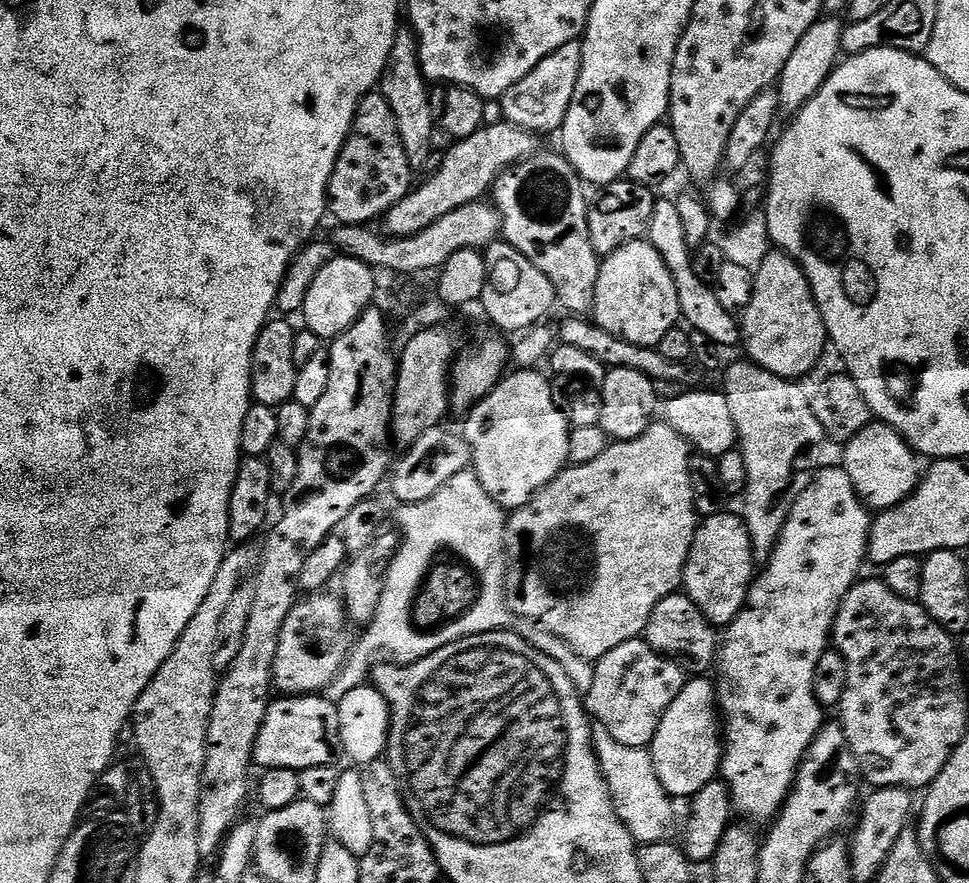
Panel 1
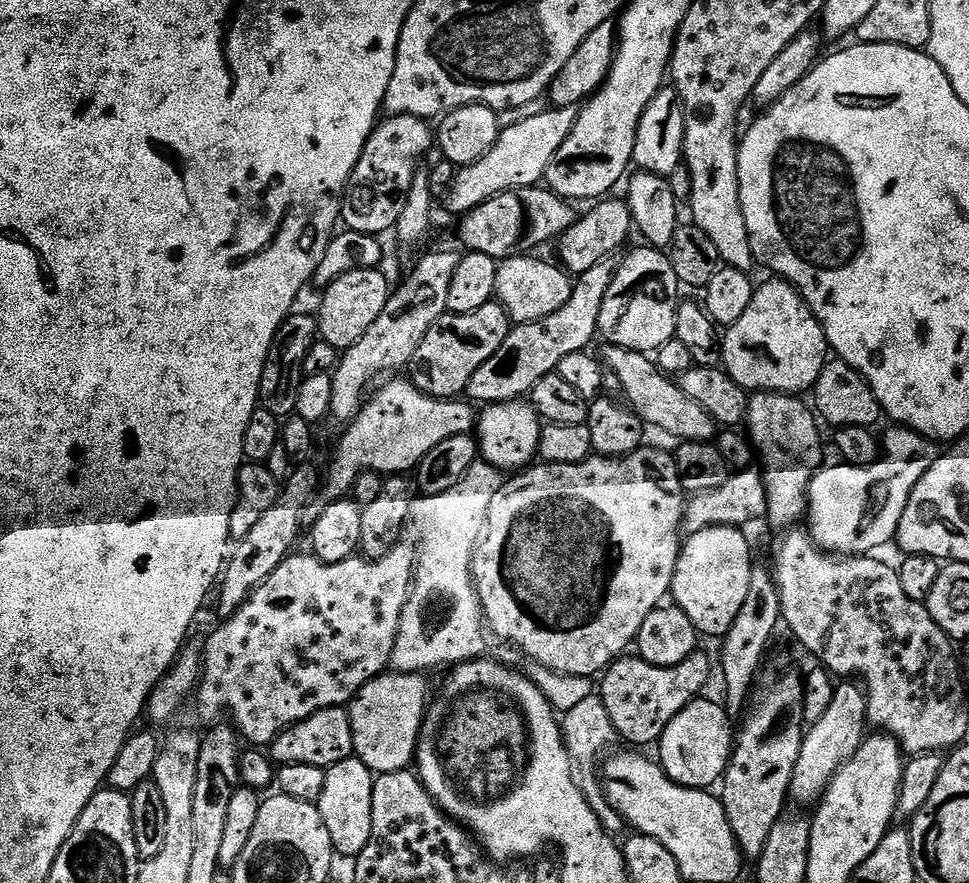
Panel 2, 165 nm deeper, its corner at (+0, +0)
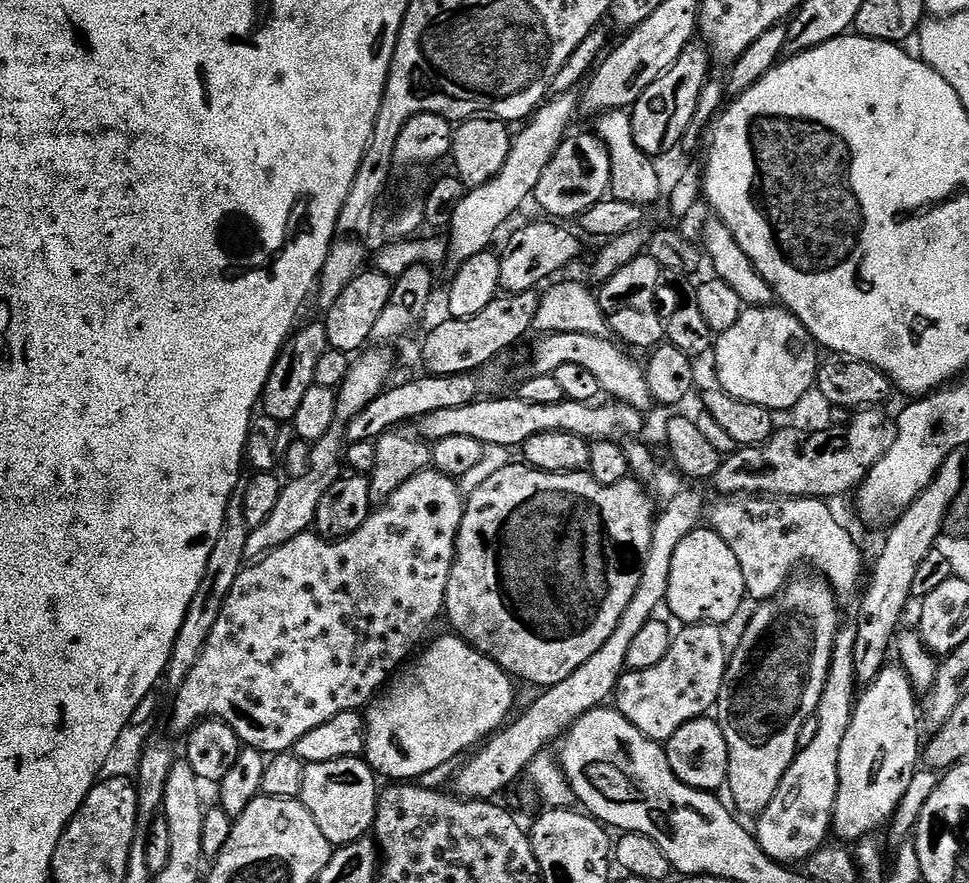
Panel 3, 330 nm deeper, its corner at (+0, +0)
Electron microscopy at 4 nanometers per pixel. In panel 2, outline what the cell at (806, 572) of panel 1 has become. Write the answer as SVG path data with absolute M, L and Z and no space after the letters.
M892 426L892 429L885 434L884 442L882 438L882 451L874 460L867 464L860 465L837 462L838 464L832 464L829 468L824 466L813 472L812 480L808 483L808 498L806 501L806 531L808 535L812 537L813 542L815 542L819 548L823 548L825 552L838 556L866 556L875 553L877 551L875 548L884 548L887 544L891 545L896 539L896 530L898 528L898 522L902 518L902 510L906 510L906 502L910 498L914 486L918 486L922 474L926 474L926 470L930 470L934 459L934 451L932 452L932 448L934 448L933 441L927 440L924 436L919 436L913 428Z

